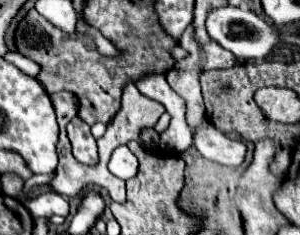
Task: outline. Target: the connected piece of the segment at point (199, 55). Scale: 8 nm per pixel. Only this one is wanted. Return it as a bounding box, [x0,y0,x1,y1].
[167,25,239,131]

